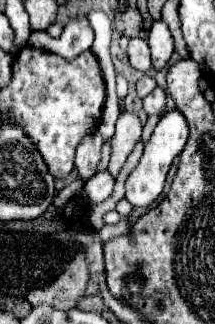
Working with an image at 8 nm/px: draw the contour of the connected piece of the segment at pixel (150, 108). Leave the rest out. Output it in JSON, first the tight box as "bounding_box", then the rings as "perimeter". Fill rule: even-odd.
{"bounding_box":[143,87,165,115],"perimeter":[[[157,87],[151,95],[147,95],[143,99],[143,107],[145,107],[147,115],[163,115],[165,113],[165,91],[161,87]]]}

